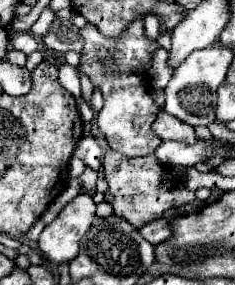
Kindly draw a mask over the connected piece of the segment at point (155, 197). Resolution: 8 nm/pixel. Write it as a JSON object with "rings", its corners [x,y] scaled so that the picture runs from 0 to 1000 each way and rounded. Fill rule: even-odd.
{"rings":[[[460,523],[434,565],[434,593],[443,593],[443,628],[460,642],[451,705],[477,719],[485,754],[536,768],[579,804],[596,804],[604,789],[655,768],[681,768],[706,733],[774,726],[834,698],[826,670],[791,663],[783,628],[766,621],[740,628],[706,593],[706,579],[672,579],[672,558],[655,544],[545,558],[519,537]]]}

